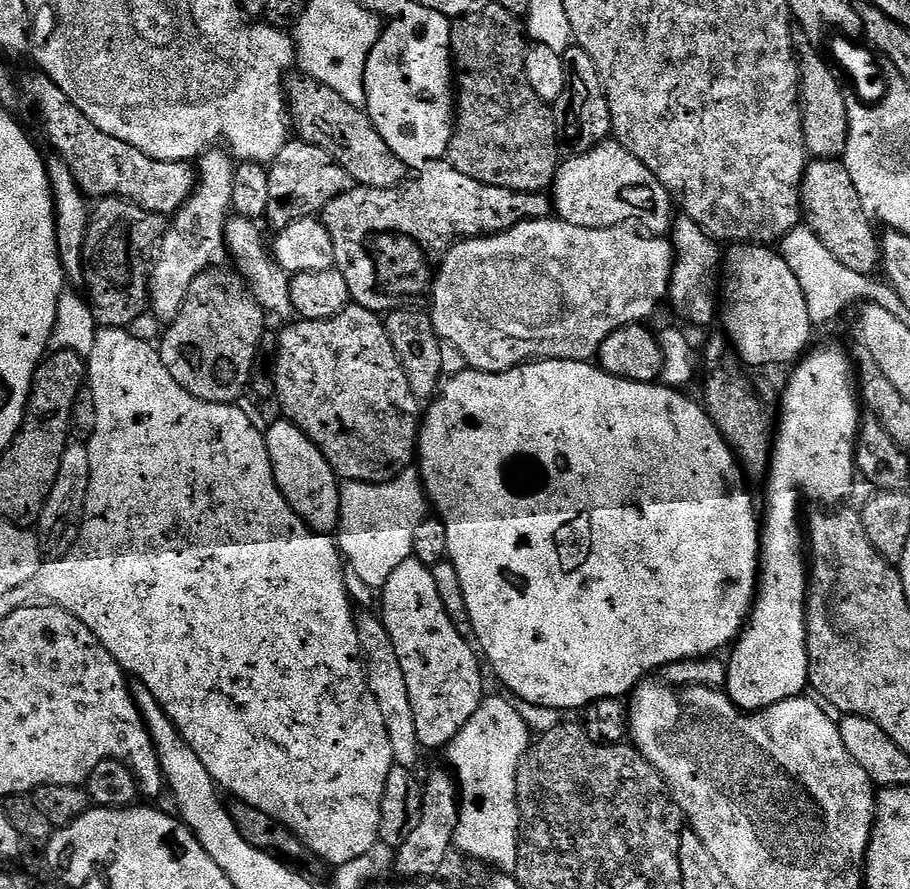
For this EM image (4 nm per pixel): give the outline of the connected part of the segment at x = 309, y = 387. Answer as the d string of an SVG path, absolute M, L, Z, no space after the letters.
M355 302L349 303L348 307L343 308L340 312L335 312L333 316L323 316L320 319L317 320L310 320L307 318L300 318L297 319L297 324L288 324L285 326L284 329L280 332L280 341L276 344L276 368L274 364L274 383L276 385L276 395L275 399L277 401L280 400L280 404L282 407L284 407L283 415L287 417L287 419L291 420L293 423L297 424L298 427L300 427L301 430L306 433L309 437L312 439L318 439L321 444L321 448L325 452L325 456L327 457L328 461L331 462L331 466L336 471L337 477L343 478L345 481L351 482L354 480L366 480L369 482L375 481L377 478L383 477L385 474L391 473L393 469L392 467L395 466L395 464L403 465L405 462L403 460L408 460L411 458L413 459L414 453L417 451L418 448L418 425L421 423L422 420L422 404L421 401L416 397L416 395L410 390L410 382L406 378L406 370L402 370L402 362L398 358L398 354L394 350L394 346L390 342L390 338L388 337L388 329L386 327L385 321L383 319L380 320L378 317L376 317L377 313L373 311L373 309L370 308L364 308L361 304L357 304Z

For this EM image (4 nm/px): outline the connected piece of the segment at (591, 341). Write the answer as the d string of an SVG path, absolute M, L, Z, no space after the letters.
M559 218L547 220L527 220L514 226L509 232L501 232L485 238L466 238L453 245L444 261L440 263L438 275L432 282L430 315L436 335L449 348L456 348L464 356L465 365L477 372L508 372L521 364L530 364L537 360L582 360L591 361L599 353L602 342L610 338L620 328L628 324L647 321L647 316L656 312L656 307L667 297L668 284L672 280L674 253L671 243L664 238L653 238L627 227L619 228L583 228Z

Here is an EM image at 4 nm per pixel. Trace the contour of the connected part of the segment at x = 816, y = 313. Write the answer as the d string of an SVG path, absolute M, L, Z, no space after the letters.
M810 227L796 228L785 240L780 241L778 251L784 257L786 266L794 270L794 278L798 278L802 294L806 294L806 310L810 310L810 322L814 326L838 319L855 300L872 302L877 299L880 284L876 278L854 274L854 270L842 266L842 262L838 262L838 258L834 258L834 254L822 246L822 238L818 238Z

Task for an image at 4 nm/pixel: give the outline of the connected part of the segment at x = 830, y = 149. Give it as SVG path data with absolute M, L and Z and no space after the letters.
M793 31L792 47L800 65L800 113L804 115L804 141L808 155L812 160L839 161L846 150L848 138L845 89L840 89L840 80L832 73L833 65L820 57L816 49L819 47L807 32Z

